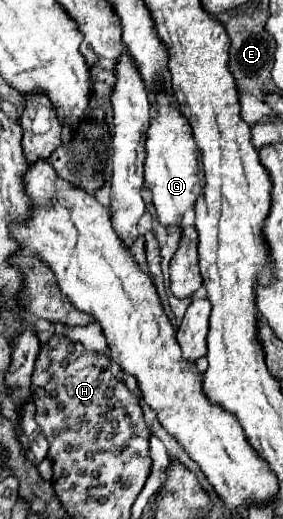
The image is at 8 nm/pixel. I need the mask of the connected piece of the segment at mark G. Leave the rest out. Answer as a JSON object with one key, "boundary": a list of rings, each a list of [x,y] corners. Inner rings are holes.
{"boundary":[[[157,91],[153,99],[155,115],[151,117],[151,125],[147,129],[145,139],[145,185],[153,193],[153,205],[157,209],[161,225],[181,225],[187,209],[195,205],[197,195],[203,191],[203,179],[199,175],[201,159],[197,153],[197,145],[191,135],[191,125],[187,117],[175,107],[173,91]]]}

